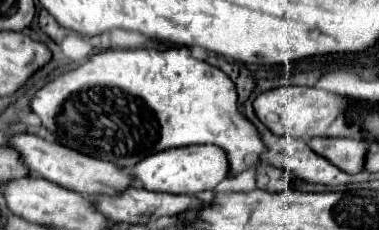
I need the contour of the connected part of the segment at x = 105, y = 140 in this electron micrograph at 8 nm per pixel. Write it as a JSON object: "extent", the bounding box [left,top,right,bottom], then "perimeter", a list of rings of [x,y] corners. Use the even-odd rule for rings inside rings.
{"extent":[31,47,265,175],"perimeter":[[[169,47],[167,51],[159,51],[159,49],[107,49],[107,51],[101,51],[97,55],[93,55],[87,63],[75,67],[73,71],[57,77],[55,81],[51,81],[49,85],[45,85],[43,89],[39,89],[31,101],[31,107],[33,107],[33,113],[39,115],[39,119],[43,121],[43,125],[55,135],[55,139],[61,143],[61,145],[67,145],[71,149],[77,149],[85,155],[91,155],[91,157],[97,157],[97,159],[105,159],[105,161],[115,161],[117,165],[121,165],[123,169],[133,169],[143,157],[149,157],[157,151],[165,151],[165,149],[173,149],[173,147],[183,147],[183,145],[199,145],[199,143],[211,143],[211,145],[217,145],[221,147],[227,157],[229,157],[229,165],[231,165],[231,175],[237,175],[245,169],[243,165],[243,157],[249,155],[249,153],[255,153],[259,159],[263,157],[265,153],[265,145],[261,145],[261,137],[257,133],[257,129],[253,127],[251,121],[247,121],[239,109],[237,109],[237,91],[235,91],[235,83],[217,67],[205,63],[205,61],[197,61],[189,47]]]}

